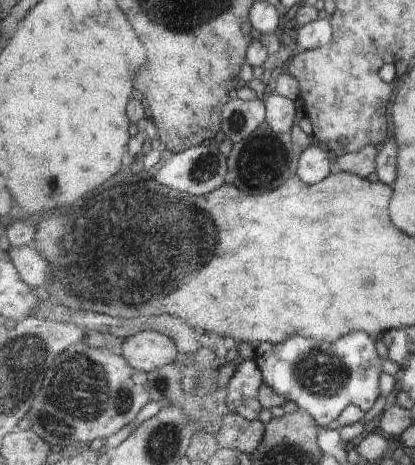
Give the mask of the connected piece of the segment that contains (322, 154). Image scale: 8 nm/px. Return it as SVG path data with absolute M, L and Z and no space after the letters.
M314 144L308 146L299 156L296 175L306 184L316 184L324 180L335 166L330 163L327 148Z

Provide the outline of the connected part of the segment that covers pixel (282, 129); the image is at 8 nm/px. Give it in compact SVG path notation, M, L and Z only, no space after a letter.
M278 93L265 97L266 122L269 124L269 131L288 135L294 118L296 118L296 106L294 101L280 96Z

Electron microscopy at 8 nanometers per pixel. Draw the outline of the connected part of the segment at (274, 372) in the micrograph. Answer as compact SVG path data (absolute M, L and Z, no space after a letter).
M366 332L348 333L330 343L293 335L278 344L262 341L255 349L253 360L264 375L264 384L294 402L322 426L334 422L348 404L367 411L378 398L380 358Z

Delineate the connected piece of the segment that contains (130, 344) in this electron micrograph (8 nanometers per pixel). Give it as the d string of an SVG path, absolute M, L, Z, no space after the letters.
M150 329L126 338L120 352L134 368L149 373L176 363L181 350L170 335Z

